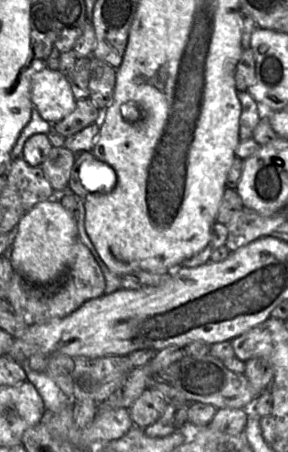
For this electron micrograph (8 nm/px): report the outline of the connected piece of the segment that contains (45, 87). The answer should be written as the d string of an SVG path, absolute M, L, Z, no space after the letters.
M44 66L32 74L31 101L40 116L54 125L74 111L77 100L67 77Z

